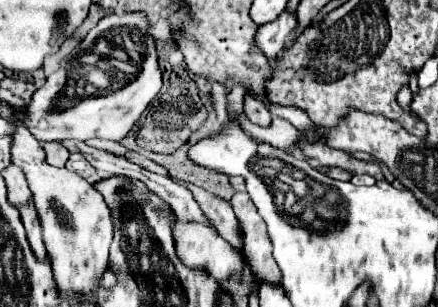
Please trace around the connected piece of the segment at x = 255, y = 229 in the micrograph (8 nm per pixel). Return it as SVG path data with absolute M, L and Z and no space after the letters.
M247 192L235 194L231 200L231 206L237 214L241 232L243 232L243 250L247 264L251 266L253 274L263 282L281 282L281 272L277 270L277 262L271 254L271 242L265 232L265 222L257 214L257 208L253 206Z

